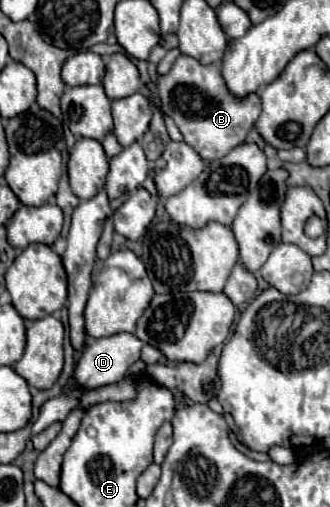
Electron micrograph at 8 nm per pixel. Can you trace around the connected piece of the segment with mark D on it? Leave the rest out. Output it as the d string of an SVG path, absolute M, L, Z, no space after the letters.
M130 332L92 340L78 360L74 378L80 386L96 388L120 382L128 368L140 360L142 346L142 340Z

